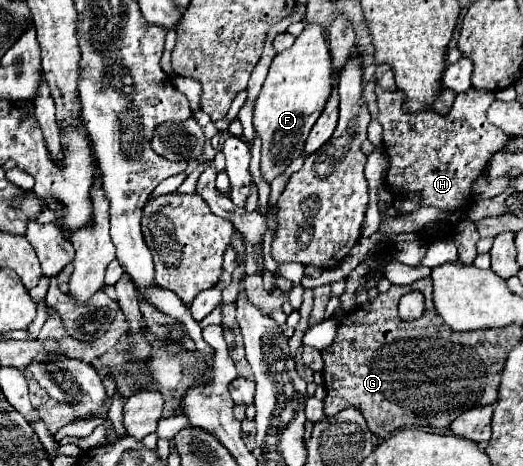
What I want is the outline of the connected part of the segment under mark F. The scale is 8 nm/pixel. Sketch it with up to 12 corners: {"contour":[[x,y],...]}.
{"contour":[[307,23],[255,101],[261,175],[303,153],[331,93],[325,33]]}

